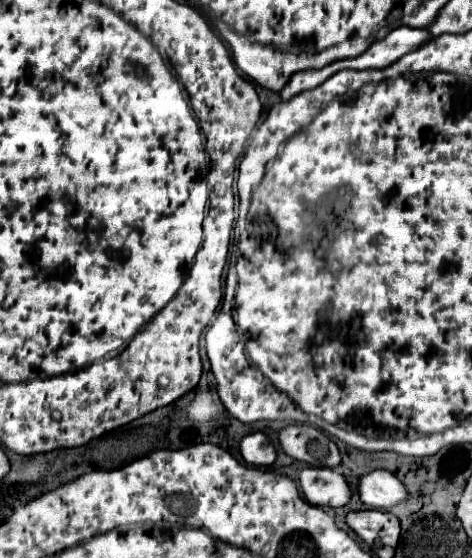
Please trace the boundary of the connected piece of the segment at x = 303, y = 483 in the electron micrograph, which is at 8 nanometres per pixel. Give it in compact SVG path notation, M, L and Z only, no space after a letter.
M306 467L300 471L300 487L304 491L304 497L312 505L320 507L344 507L350 497L352 489L348 481L336 473L334 469L324 469L324 467Z

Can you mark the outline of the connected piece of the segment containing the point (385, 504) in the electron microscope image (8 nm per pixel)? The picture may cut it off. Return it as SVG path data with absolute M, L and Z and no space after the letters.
M372 471L360 477L358 493L362 503L370 509L390 509L408 501L406 487L390 471Z

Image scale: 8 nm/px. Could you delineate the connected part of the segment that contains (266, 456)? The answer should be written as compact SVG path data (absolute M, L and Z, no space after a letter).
M264 433L246 435L240 443L240 453L246 463L258 467L270 467L276 461L276 449Z

